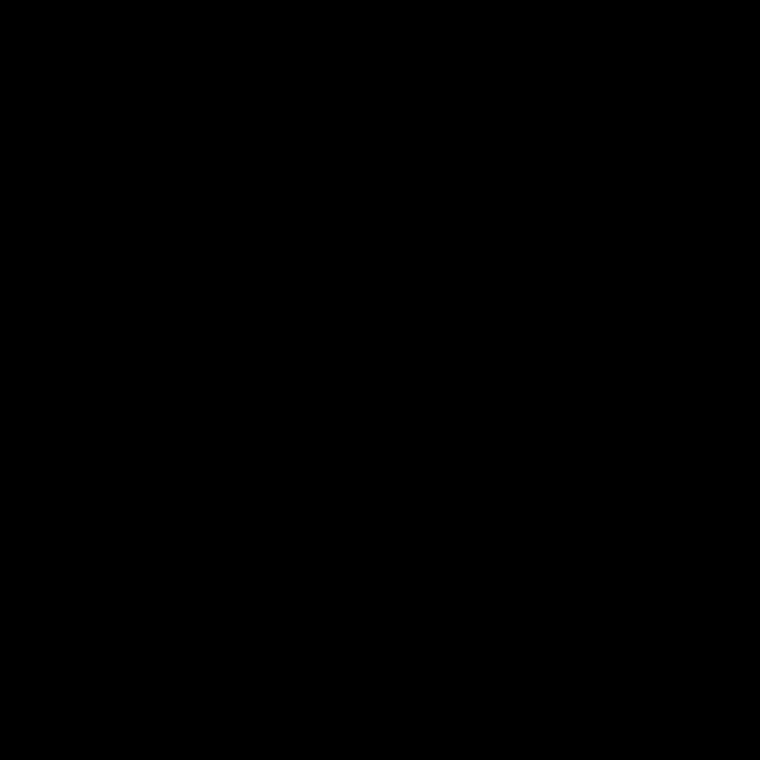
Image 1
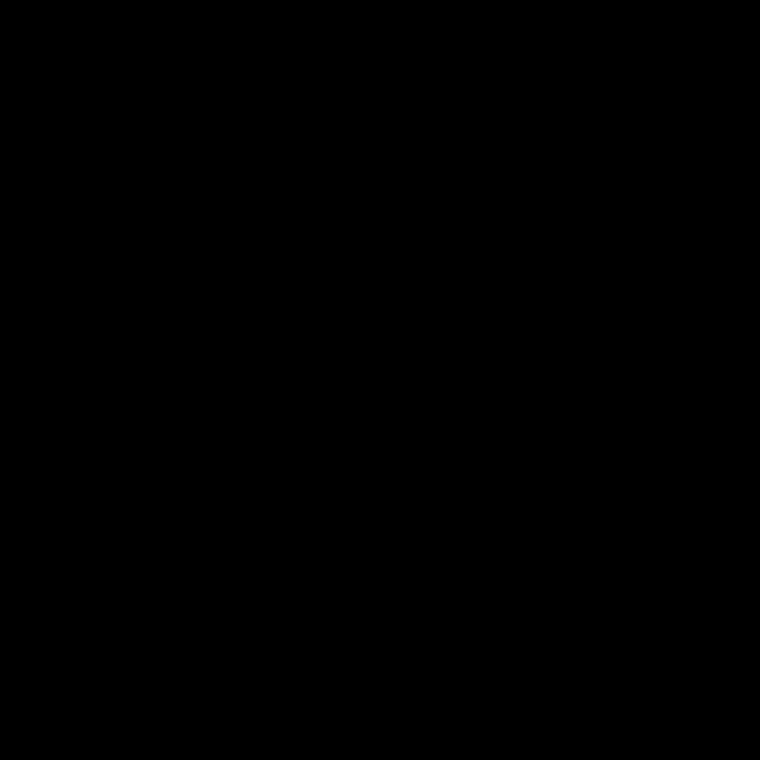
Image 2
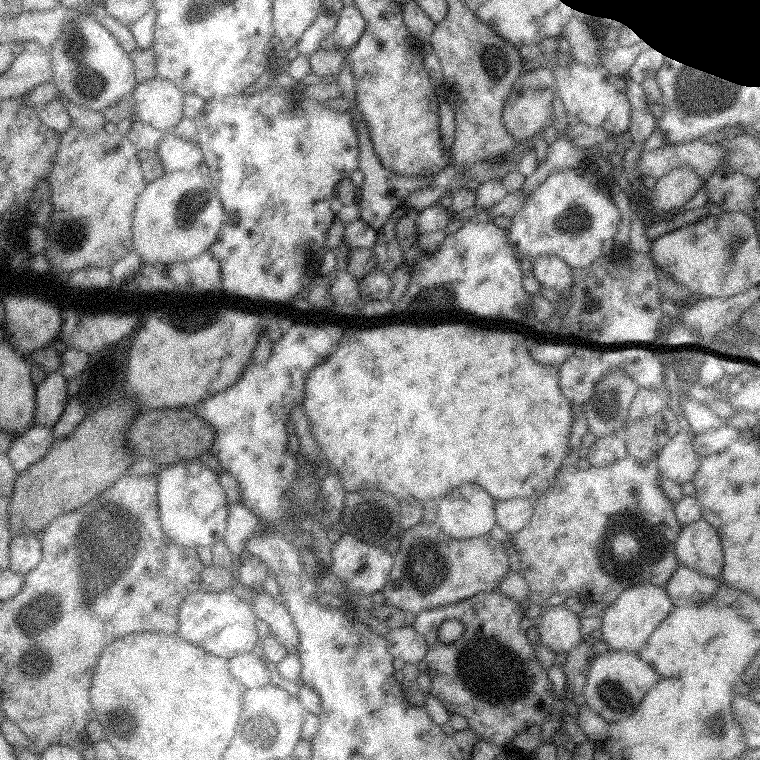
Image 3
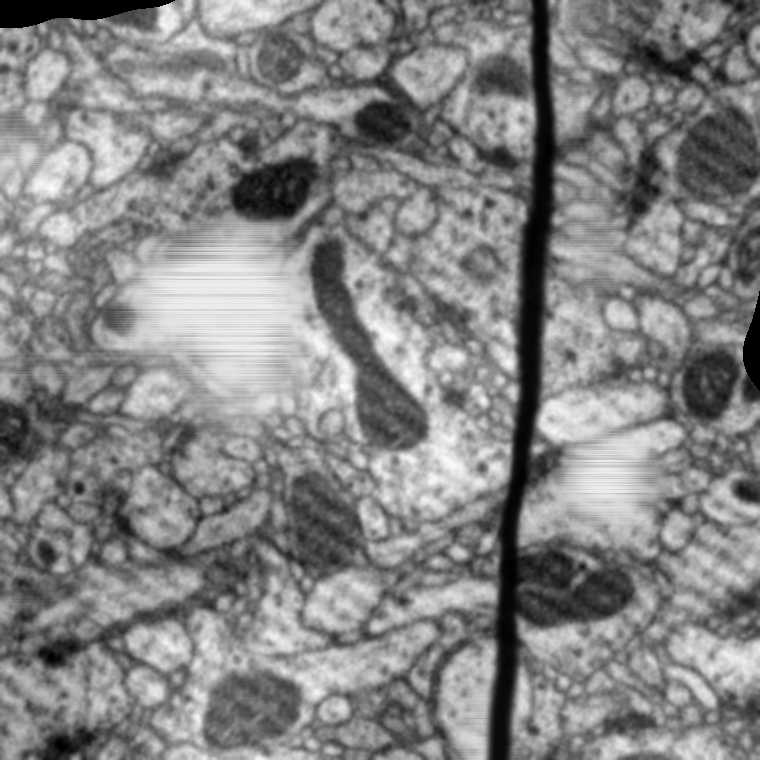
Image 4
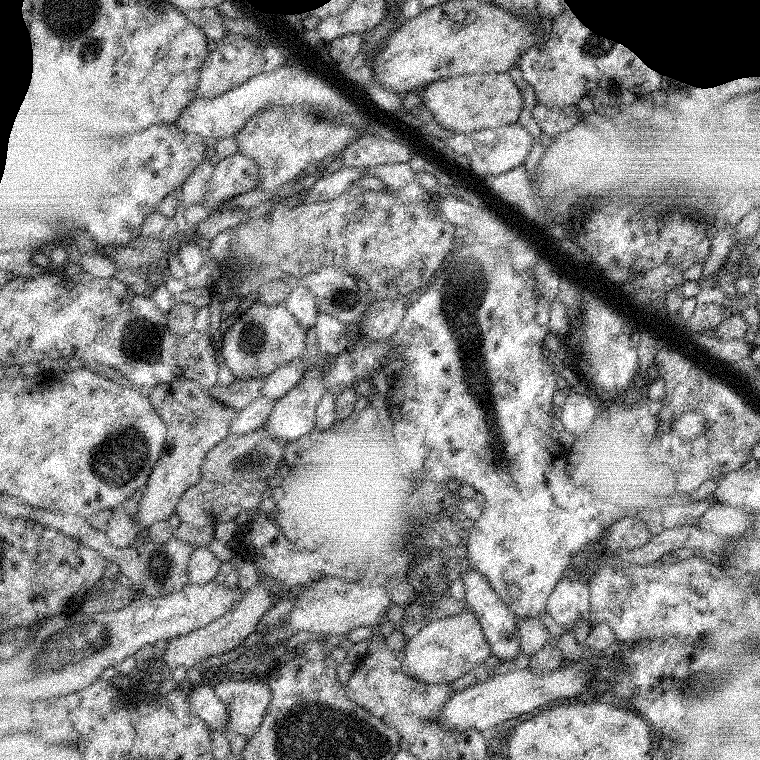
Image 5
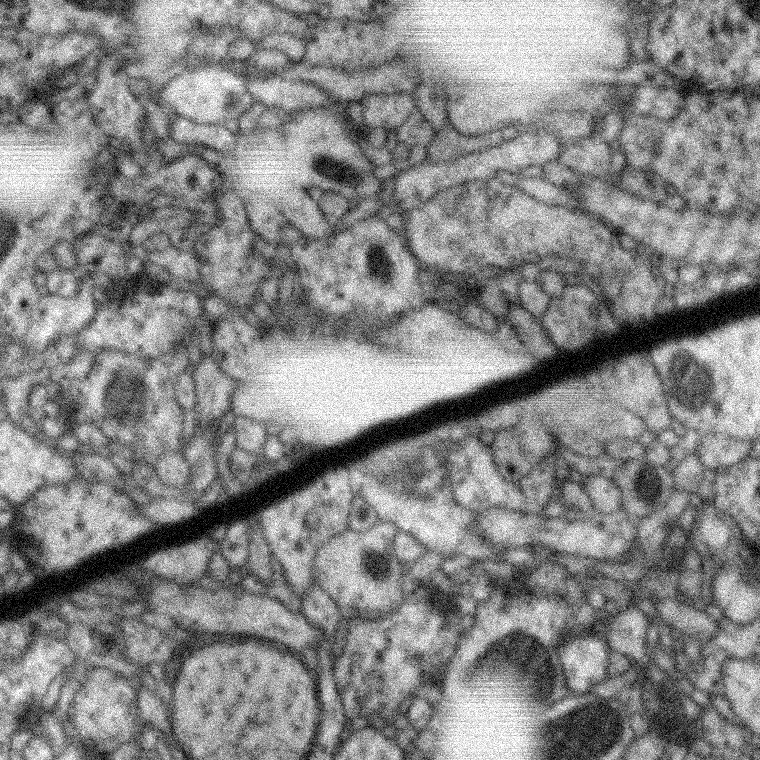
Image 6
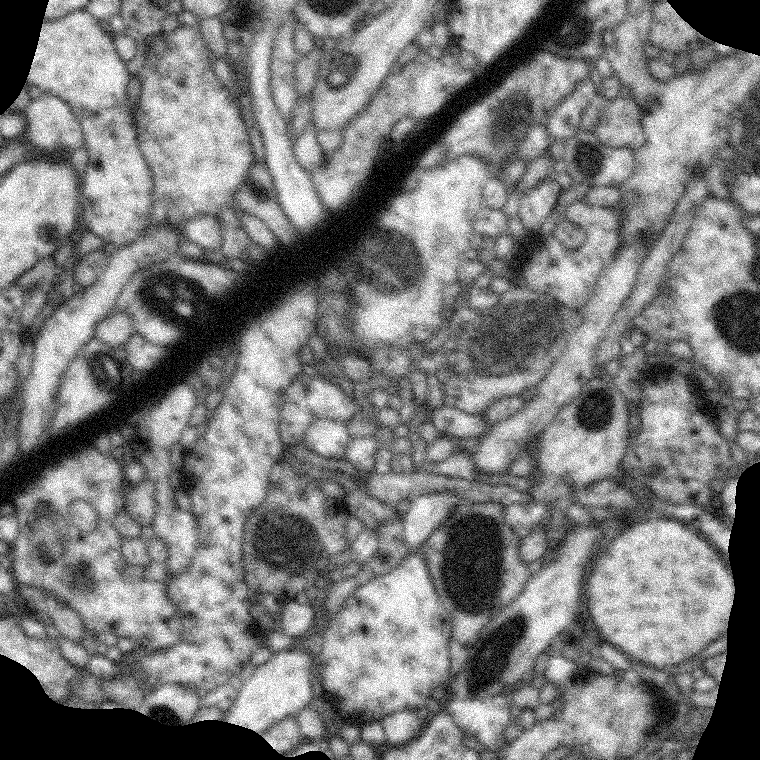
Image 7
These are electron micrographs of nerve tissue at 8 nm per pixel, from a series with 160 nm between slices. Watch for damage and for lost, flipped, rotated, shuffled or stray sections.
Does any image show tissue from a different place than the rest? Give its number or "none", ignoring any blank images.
3

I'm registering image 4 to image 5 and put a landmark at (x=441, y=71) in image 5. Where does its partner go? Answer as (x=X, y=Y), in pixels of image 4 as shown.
(x=300, y=0)

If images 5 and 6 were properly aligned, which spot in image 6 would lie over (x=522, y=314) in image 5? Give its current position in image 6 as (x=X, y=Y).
(x=325, y=305)

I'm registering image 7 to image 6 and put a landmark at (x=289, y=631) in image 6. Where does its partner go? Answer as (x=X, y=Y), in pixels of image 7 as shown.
(x=610, y=515)

